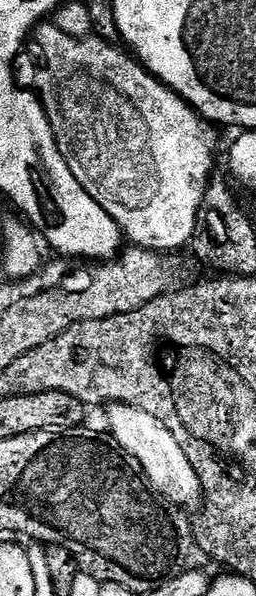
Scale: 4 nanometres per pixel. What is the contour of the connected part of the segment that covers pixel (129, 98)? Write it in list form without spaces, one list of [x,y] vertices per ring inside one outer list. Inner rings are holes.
[[[42,23],[29,34],[27,42],[27,57],[29,53],[29,65],[33,68],[34,86],[32,85],[32,88],[41,99],[41,106],[44,107],[47,119],[51,123],[59,151],[67,159],[67,167],[71,167],[75,179],[79,179],[87,195],[91,195],[91,199],[95,199],[95,203],[99,203],[99,207],[103,207],[103,211],[107,211],[107,215],[115,219],[126,242],[132,243],[138,249],[152,249],[154,253],[165,255],[170,252],[168,249],[181,249],[184,245],[186,248],[192,242],[197,212],[203,203],[205,189],[211,183],[209,172],[213,169],[213,156],[217,153],[216,131],[218,130],[206,121],[188,101],[182,99],[162,81],[158,81],[124,48],[121,48],[122,50],[116,48],[119,48],[116,44],[107,42],[99,36],[72,37],[59,31],[59,27],[55,27],[52,23]]]

